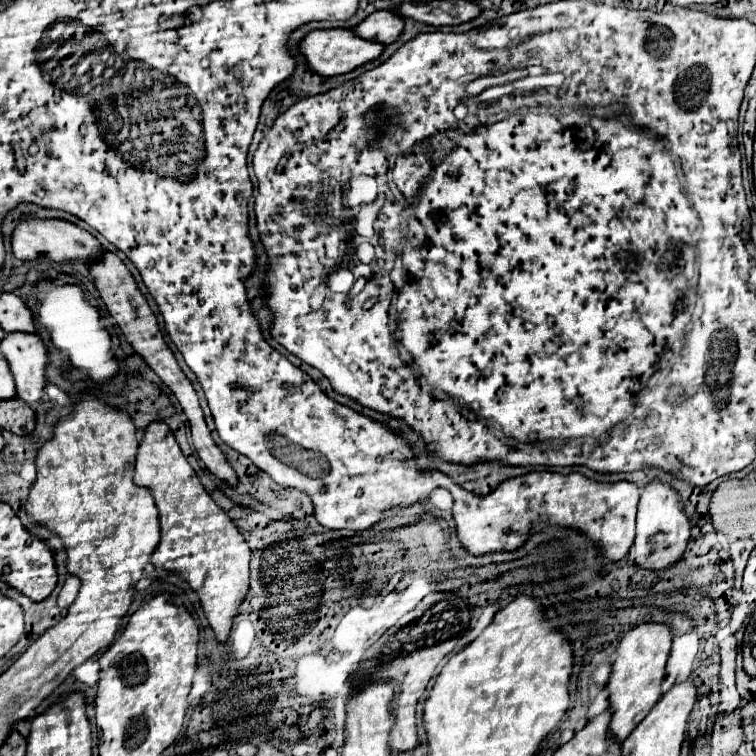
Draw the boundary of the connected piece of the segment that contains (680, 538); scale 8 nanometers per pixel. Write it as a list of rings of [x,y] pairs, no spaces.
[[[654,481],[642,489],[638,503],[638,519],[636,519],[636,543],[632,547],[632,557],[636,567],[662,571],[674,563],[678,563],[690,541],[690,521],[680,509],[678,493],[660,481]]]

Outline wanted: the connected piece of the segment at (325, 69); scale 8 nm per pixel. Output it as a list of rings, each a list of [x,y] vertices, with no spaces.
[[[322,29],[322,31],[312,31],[304,37],[302,45],[300,45],[308,65],[324,77],[334,77],[334,75],[344,75],[354,71],[356,67],[362,67],[374,59],[378,59],[384,51],[384,43],[378,41],[368,41],[358,37],[354,31],[350,29]]]

